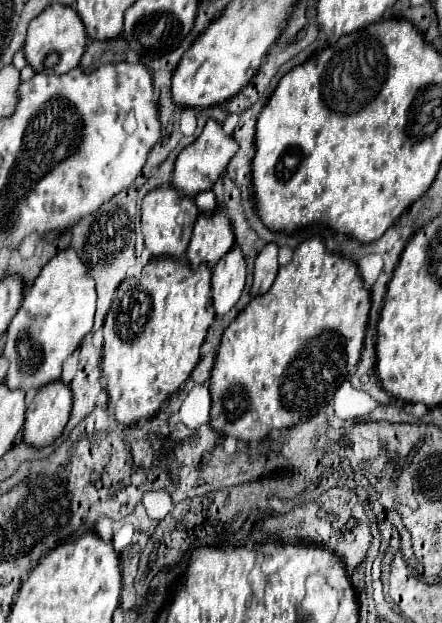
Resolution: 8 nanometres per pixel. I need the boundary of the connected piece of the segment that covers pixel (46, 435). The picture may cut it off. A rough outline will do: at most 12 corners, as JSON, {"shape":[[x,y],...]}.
{"shape":[[43,386],[27,406],[23,440],[53,444],[69,420],[71,390]]}

